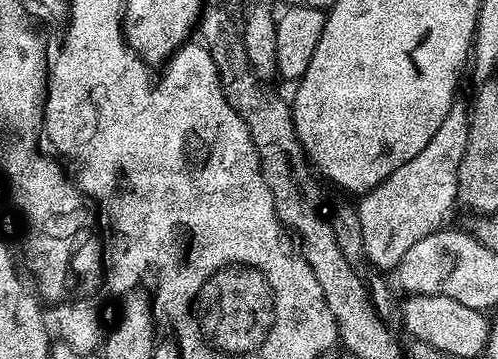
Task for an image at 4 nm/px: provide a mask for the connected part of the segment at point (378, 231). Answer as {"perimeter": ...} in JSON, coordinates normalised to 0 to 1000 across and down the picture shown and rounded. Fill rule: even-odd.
{"perimeter":[[[930,281],[910,284],[904,312],[896,312],[896,334],[880,354],[880,368],[871,368],[863,401],[831,435],[831,446],[815,446],[807,468],[783,479],[767,513],[759,513],[751,526],[721,554],[719,582],[727,613],[727,663],[733,721],[747,738],[771,752],[791,752],[815,708],[839,674],[855,657],[863,657],[873,641],[886,638],[900,607],[900,593],[908,585],[908,563],[918,560],[920,535],[920,468],[928,457],[928,423],[936,423],[936,390],[940,387],[940,326],[944,306]]]}

